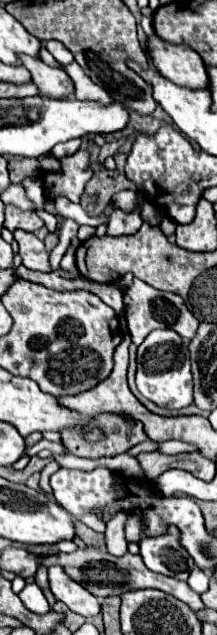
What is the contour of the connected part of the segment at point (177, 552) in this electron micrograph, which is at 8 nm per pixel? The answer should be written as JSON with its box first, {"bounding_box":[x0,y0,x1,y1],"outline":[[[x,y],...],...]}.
{"bounding_box":[139,528,195,580],"outline":[[[169,528],[169,532],[163,536],[143,538],[139,542],[139,548],[143,562],[151,572],[171,576],[177,580],[187,580],[191,570],[195,568],[195,562],[191,560],[191,556],[185,552],[177,538],[179,530]]]}

